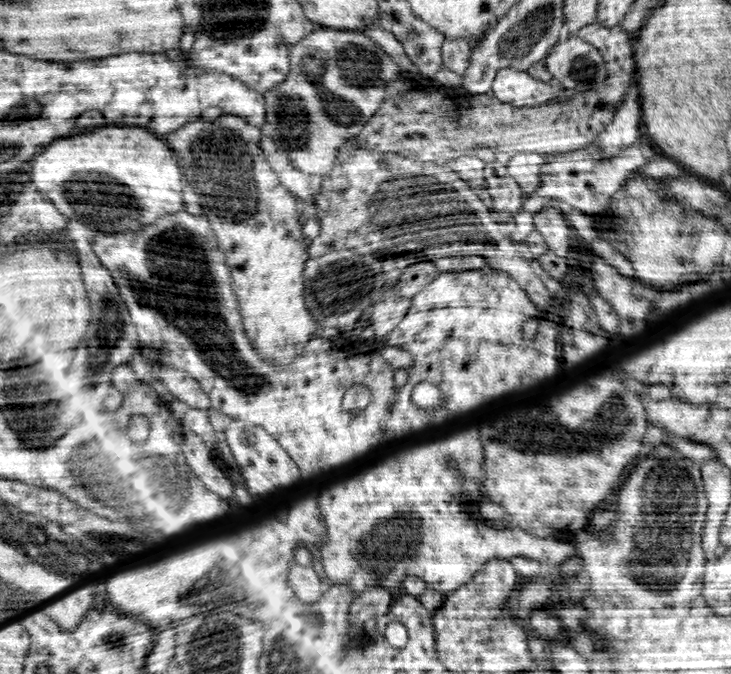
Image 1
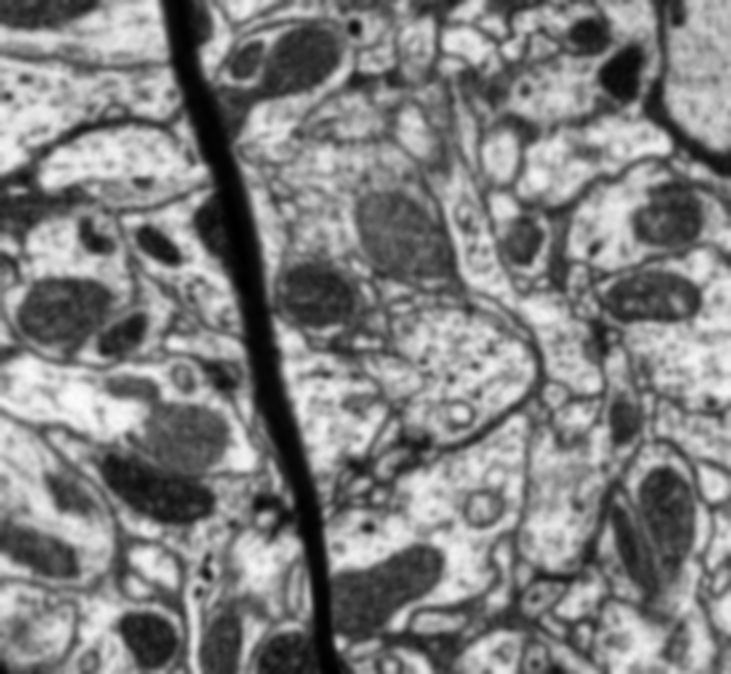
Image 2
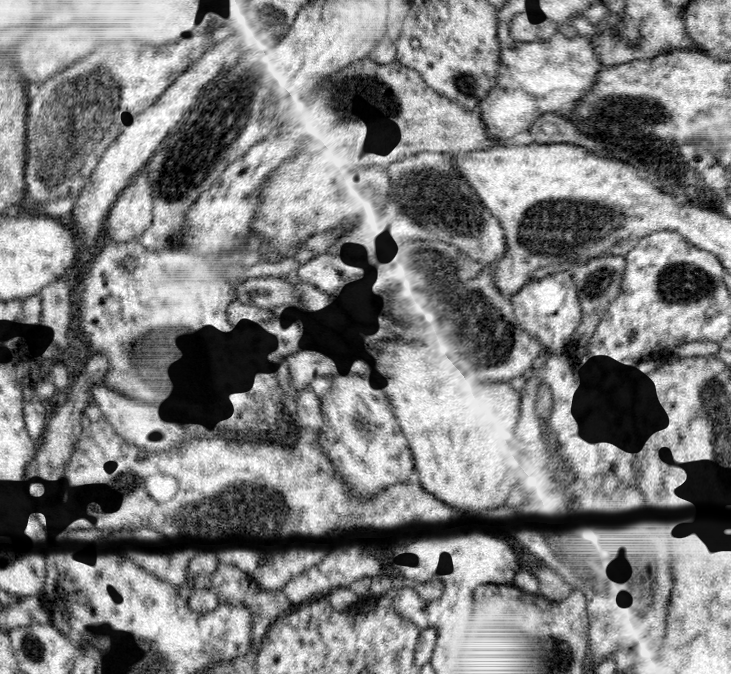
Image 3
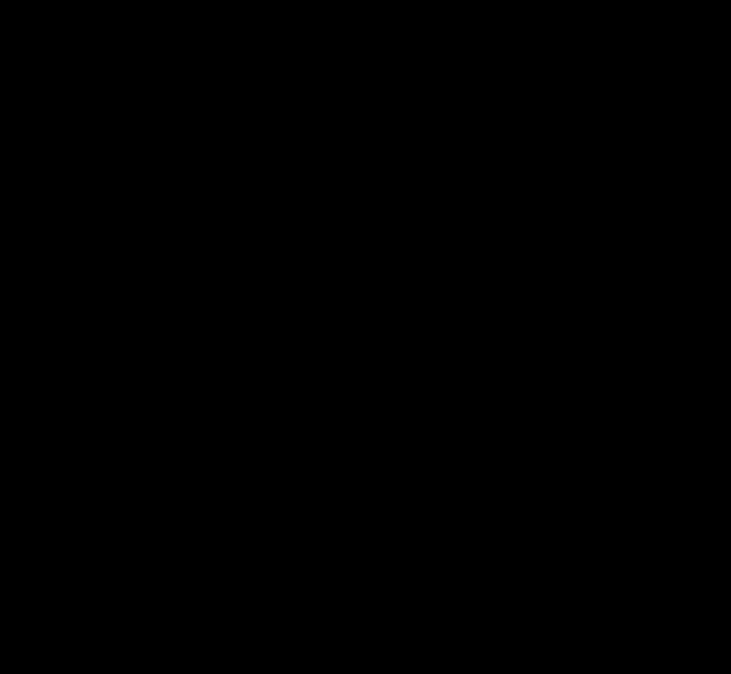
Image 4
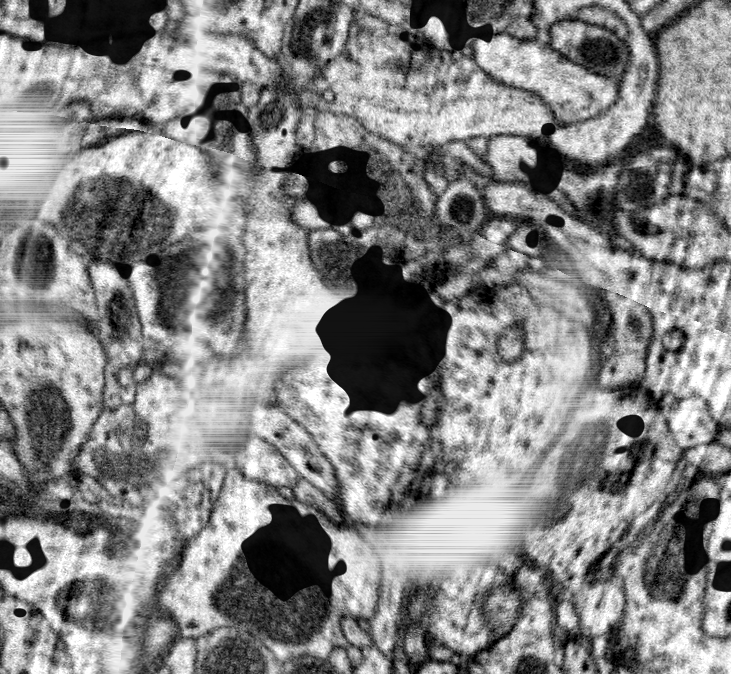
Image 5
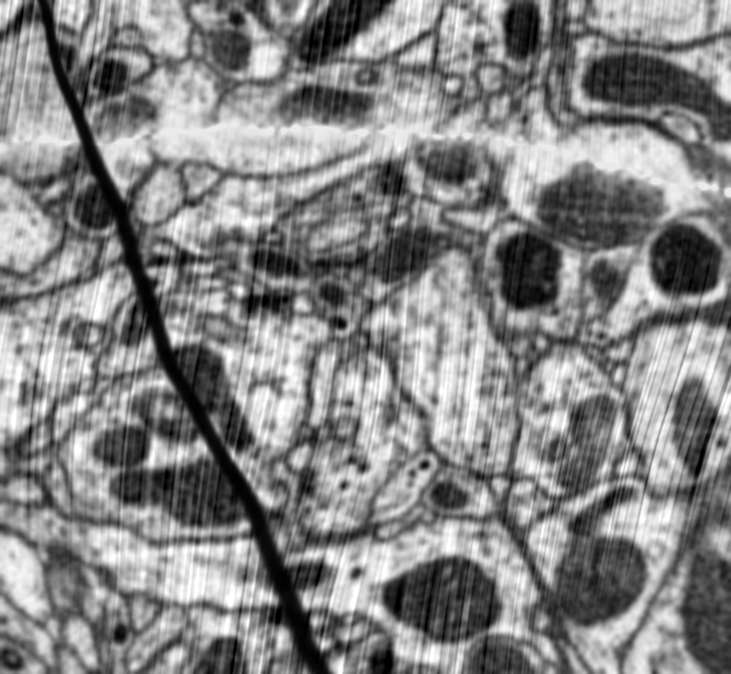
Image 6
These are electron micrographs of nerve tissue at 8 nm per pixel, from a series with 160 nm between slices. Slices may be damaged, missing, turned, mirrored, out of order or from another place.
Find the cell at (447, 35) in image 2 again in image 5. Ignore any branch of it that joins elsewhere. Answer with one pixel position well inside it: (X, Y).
(577, 93)

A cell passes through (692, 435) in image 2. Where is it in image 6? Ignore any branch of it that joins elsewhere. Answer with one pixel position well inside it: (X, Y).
(63, 417)

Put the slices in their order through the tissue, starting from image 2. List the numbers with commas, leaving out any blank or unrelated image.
2, 1, 5, 6, 3

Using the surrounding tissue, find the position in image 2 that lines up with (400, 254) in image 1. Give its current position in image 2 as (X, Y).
(385, 283)

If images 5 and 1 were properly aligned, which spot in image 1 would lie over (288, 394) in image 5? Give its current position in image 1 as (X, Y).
(286, 428)

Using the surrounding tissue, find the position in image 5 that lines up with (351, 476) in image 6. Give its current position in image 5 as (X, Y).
(392, 485)

